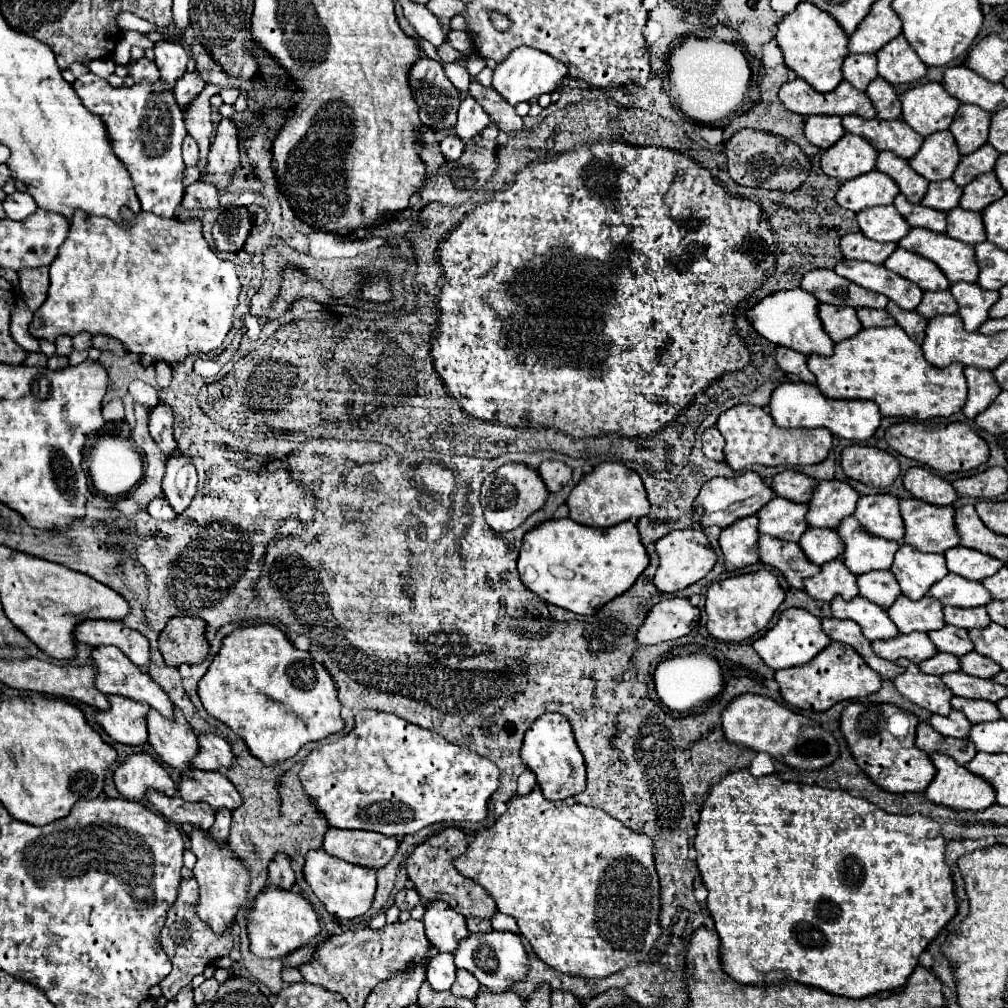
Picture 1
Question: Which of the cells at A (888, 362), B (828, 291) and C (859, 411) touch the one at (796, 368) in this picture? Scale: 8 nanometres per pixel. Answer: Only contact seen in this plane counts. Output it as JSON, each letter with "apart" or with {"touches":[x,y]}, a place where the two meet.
{"A":{"touches":[810,371]},"B":"apart","C":{"touches":[807,383]}}

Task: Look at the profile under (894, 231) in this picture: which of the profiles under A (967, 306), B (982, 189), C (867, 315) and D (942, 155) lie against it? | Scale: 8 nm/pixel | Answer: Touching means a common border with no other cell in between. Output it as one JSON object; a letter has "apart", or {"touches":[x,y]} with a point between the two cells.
{"A":"apart","B":"apart","C":"apart","D":"apart"}

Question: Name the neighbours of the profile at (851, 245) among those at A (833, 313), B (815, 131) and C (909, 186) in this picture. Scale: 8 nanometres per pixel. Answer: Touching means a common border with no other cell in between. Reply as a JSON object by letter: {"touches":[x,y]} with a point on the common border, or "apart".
{"A":"apart","B":"apart","C":"apart"}

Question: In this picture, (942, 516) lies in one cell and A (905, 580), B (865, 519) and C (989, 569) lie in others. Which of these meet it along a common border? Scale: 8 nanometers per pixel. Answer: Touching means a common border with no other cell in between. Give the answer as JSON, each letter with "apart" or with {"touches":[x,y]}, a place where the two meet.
{"A":{"touches":[919,550]},"B":{"touches":[902,521]},"C":{"touches":[950,547]}}

